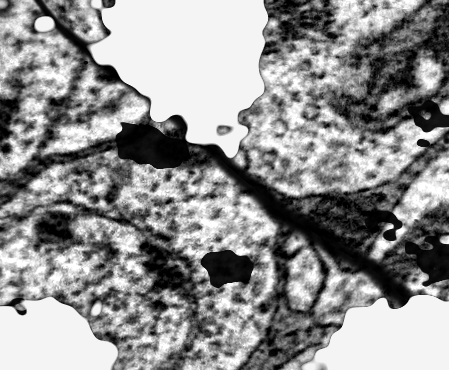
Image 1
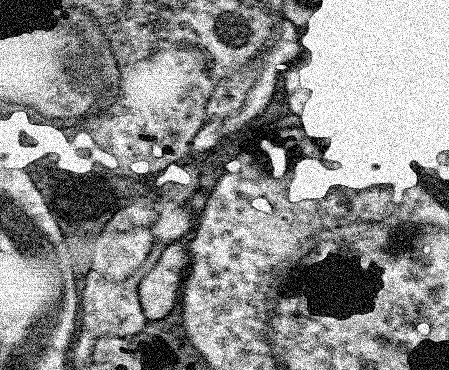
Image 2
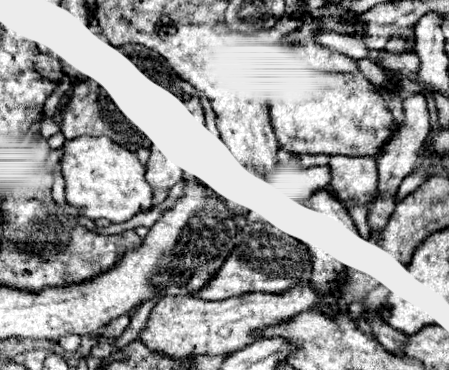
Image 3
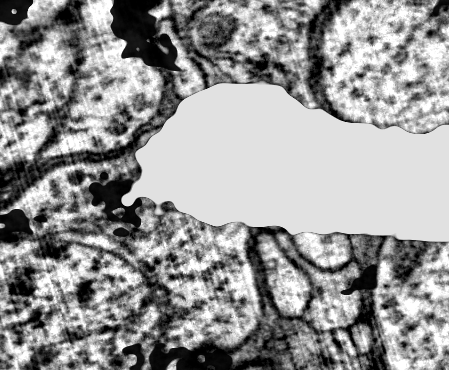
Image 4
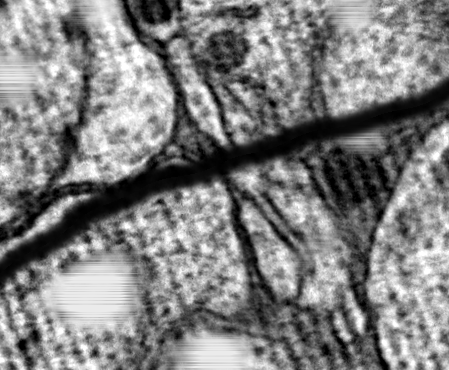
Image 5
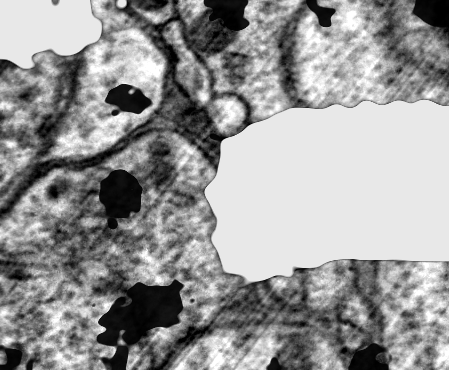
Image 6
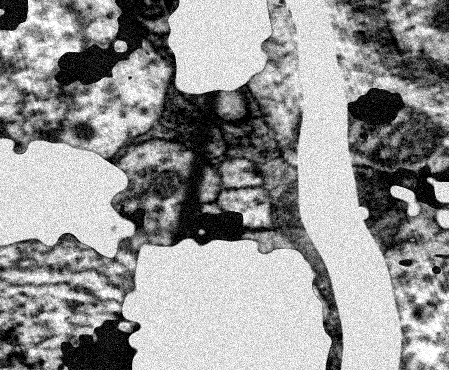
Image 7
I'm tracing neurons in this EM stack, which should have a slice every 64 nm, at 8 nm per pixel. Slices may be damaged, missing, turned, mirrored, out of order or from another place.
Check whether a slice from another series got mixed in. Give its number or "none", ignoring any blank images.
3

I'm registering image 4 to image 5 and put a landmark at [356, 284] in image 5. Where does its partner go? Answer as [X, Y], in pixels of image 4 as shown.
[362, 298]

